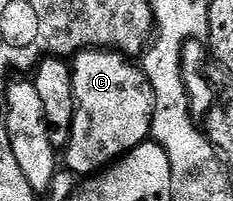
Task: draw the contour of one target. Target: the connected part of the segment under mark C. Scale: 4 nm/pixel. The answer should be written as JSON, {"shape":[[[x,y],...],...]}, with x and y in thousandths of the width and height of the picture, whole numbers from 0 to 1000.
{"shape":[[[352,249],[309,289],[318,393],[318,592],[300,622],[300,692],[275,761],[279,841],[339,876],[399,876],[451,851],[455,831],[502,806],[528,766],[597,726],[648,682],[644,642],[661,592],[661,463],[635,378],[588,303],[498,249]]]}

